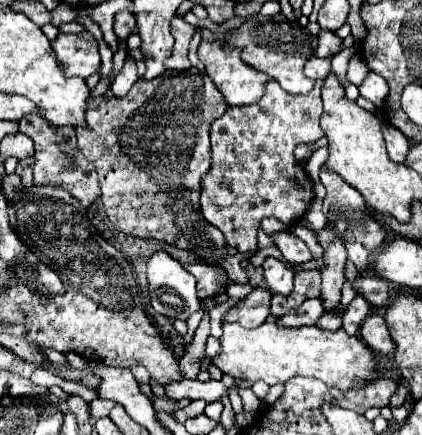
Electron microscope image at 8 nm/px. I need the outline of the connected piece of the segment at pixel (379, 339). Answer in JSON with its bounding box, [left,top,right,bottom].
[361,315,395,353]

